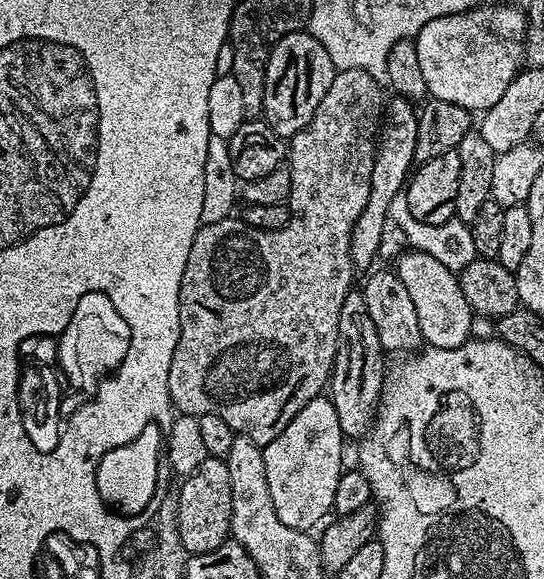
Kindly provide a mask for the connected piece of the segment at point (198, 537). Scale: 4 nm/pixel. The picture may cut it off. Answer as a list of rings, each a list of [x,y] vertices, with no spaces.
[[[208,456],[202,463],[202,467],[198,467],[189,477],[183,478],[182,484],[184,486],[178,491],[177,507],[178,531],[181,532],[182,545],[190,555],[214,551],[214,547],[218,547],[229,540],[232,532],[232,524],[230,523],[230,515],[232,514],[230,507],[230,471],[227,460],[222,457]]]

